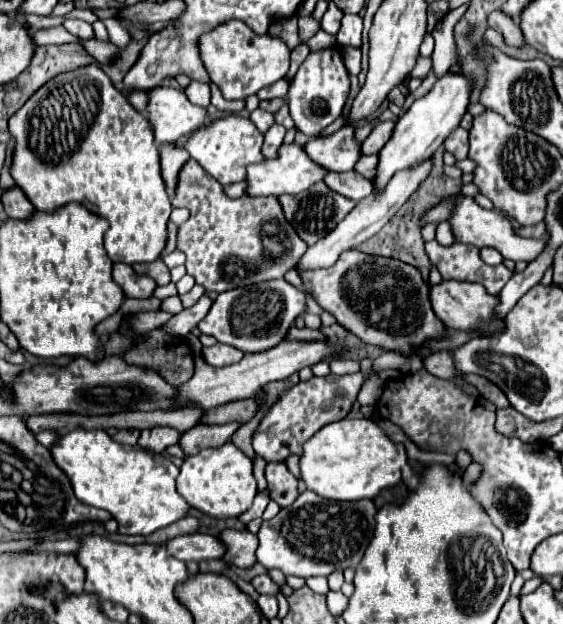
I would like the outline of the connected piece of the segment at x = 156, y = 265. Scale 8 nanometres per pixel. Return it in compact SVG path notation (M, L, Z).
M155 260L155 262L151 262L151 264L137 264L137 266L133 266L133 270L139 272L139 274L147 274L147 276L151 276L159 286L171 282L169 268L165 266L163 260Z

